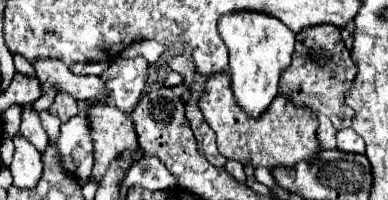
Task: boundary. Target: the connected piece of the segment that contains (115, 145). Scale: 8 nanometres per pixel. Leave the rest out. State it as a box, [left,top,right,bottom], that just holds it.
[91,106,137,182]

